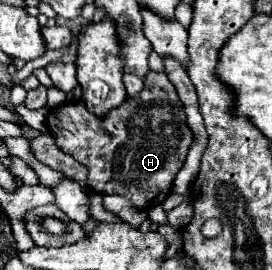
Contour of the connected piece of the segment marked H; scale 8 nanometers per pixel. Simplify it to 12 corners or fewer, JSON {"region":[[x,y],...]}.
{"region":[[154,71],[136,99],[50,109],[92,191],[142,211],[168,197],[194,139]]}

